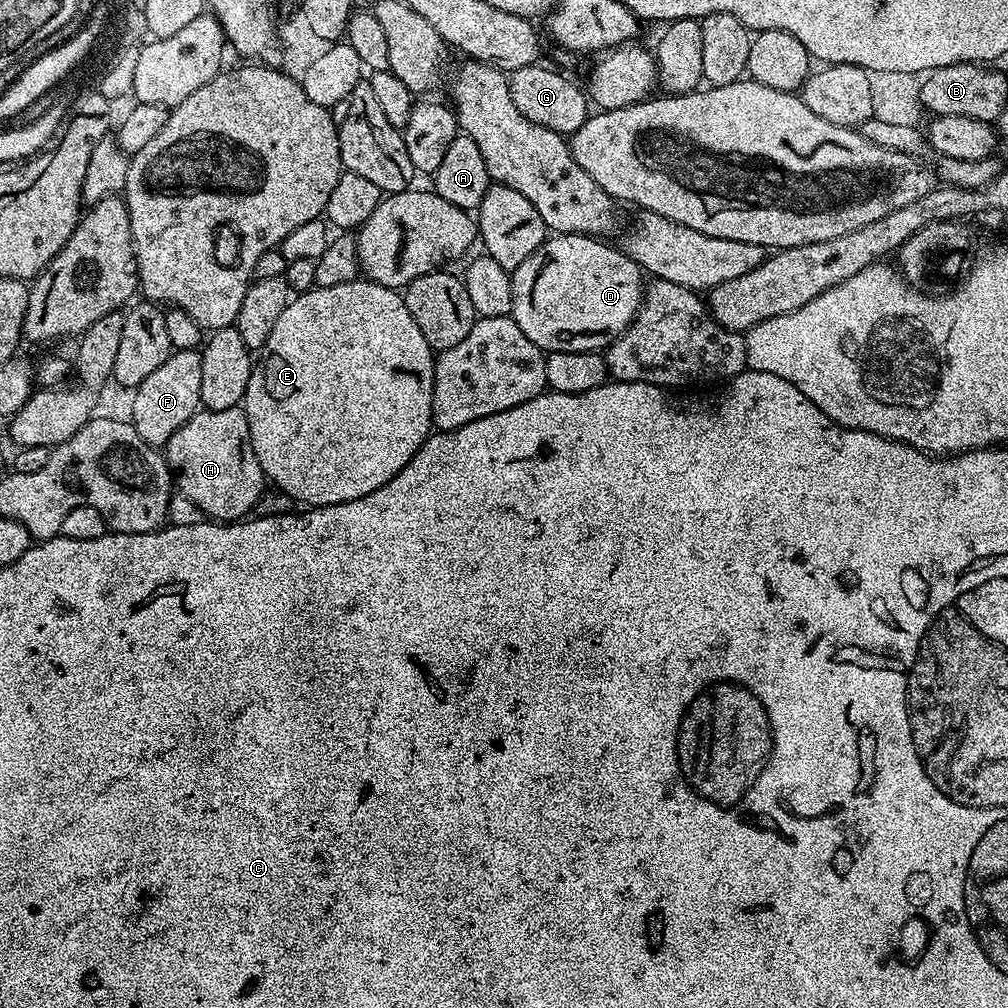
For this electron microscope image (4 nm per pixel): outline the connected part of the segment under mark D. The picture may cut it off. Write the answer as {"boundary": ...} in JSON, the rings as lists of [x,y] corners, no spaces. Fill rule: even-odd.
{"boundary":[[[577,232],[552,234],[545,239],[542,246],[538,246],[538,250],[534,250],[534,254],[530,254],[530,258],[526,258],[526,262],[522,262],[522,266],[518,266],[512,271],[514,302],[512,303],[511,317],[518,322],[522,334],[526,334],[526,338],[530,338],[530,342],[534,342],[539,348],[544,349],[545,353],[600,352],[601,350],[608,349],[609,346],[630,327],[637,310],[642,307],[645,287],[646,280],[642,275],[642,270],[619,247],[611,248],[608,242],[605,242],[603,239],[594,236],[579,236]]]}

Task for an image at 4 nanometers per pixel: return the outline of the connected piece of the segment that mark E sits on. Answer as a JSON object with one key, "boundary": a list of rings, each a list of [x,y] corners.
{"boundary":[[[345,285],[315,287],[289,300],[278,322],[274,322],[274,330],[270,330],[263,348],[259,349],[258,359],[252,365],[250,382],[246,386],[246,394],[242,401],[252,449],[258,458],[258,466],[262,466],[265,481],[271,487],[273,484],[274,487],[281,488],[290,499],[304,504],[300,506],[325,508],[366,498],[366,494],[386,486],[390,478],[398,475],[402,466],[406,466],[406,462],[414,458],[414,454],[423,446],[434,428],[432,422],[432,387],[436,369],[434,353],[426,338],[422,338],[422,330],[418,330],[414,318],[410,318],[410,310],[406,310],[403,295],[395,288],[382,285],[367,286],[368,288],[354,287]]]}

